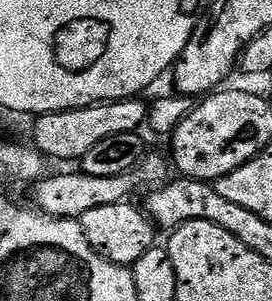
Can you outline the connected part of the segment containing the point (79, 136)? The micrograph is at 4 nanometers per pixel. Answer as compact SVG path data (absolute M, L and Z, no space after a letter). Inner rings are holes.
M128 99L87 105L84 109L41 113L34 118L35 126L31 129L30 140L35 148L52 162L78 162L96 143L101 143L101 139L109 139L109 135L139 133L147 124L148 106L146 100L143 102L143 99Z

